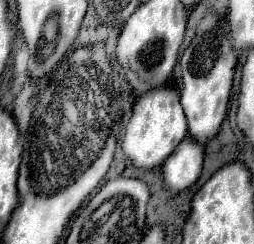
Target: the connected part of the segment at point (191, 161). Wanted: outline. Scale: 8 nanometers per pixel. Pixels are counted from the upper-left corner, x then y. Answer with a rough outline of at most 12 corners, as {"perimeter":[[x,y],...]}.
{"perimeter":[[189,137],[161,167],[175,193],[201,175],[205,147]]}

